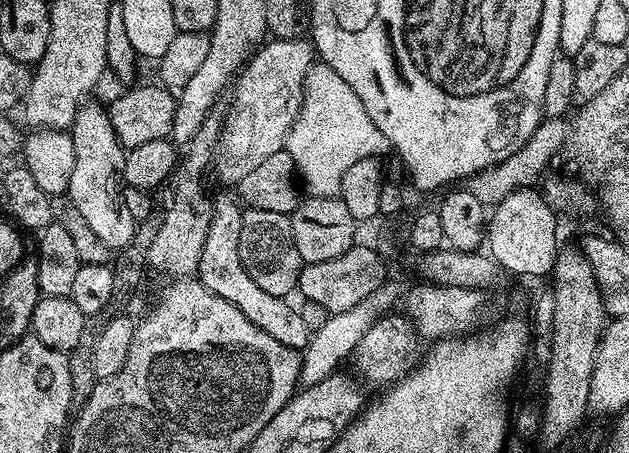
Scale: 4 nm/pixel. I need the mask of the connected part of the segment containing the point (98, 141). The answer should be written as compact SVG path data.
M86 102L75 113L71 126L75 145L75 169L71 169L71 181L67 198L79 209L80 215L91 225L99 241L111 249L126 247L136 236L137 223L123 213L121 192L126 148L117 140L115 129L109 120L108 110L97 103Z

